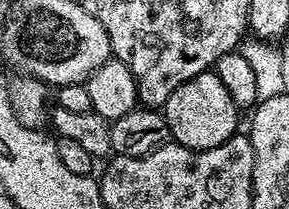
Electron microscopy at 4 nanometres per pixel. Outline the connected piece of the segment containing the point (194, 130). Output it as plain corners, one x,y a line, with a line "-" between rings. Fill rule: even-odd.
214,70
202,71
197,77
185,81
185,85
173,89
161,110
170,138
194,151
213,149
229,141
236,134
238,127
235,126
241,115
240,108
233,105
233,97
229,97
229,89
225,89
221,77
217,77

